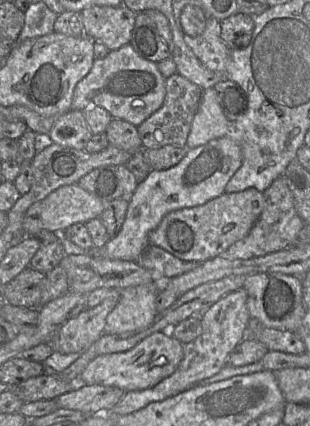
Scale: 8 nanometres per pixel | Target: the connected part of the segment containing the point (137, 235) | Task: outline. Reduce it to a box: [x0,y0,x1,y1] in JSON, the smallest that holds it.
[85,136,242,262]

